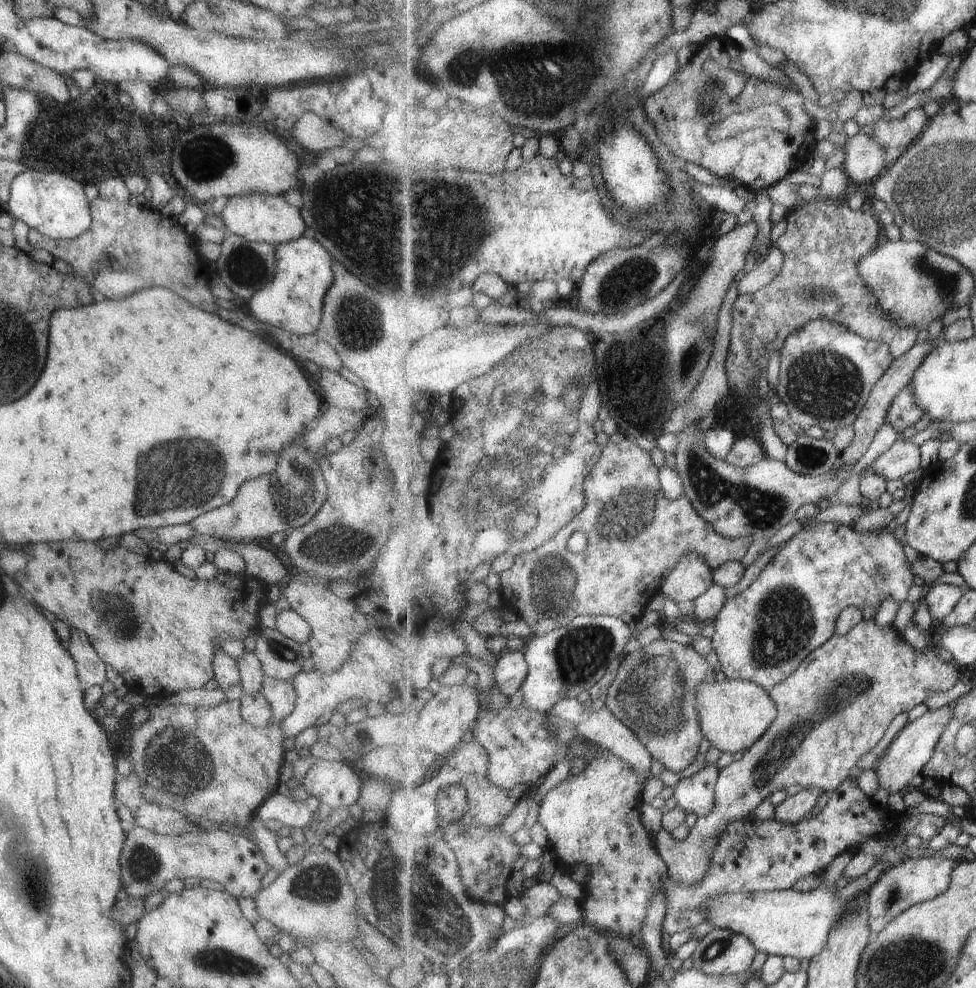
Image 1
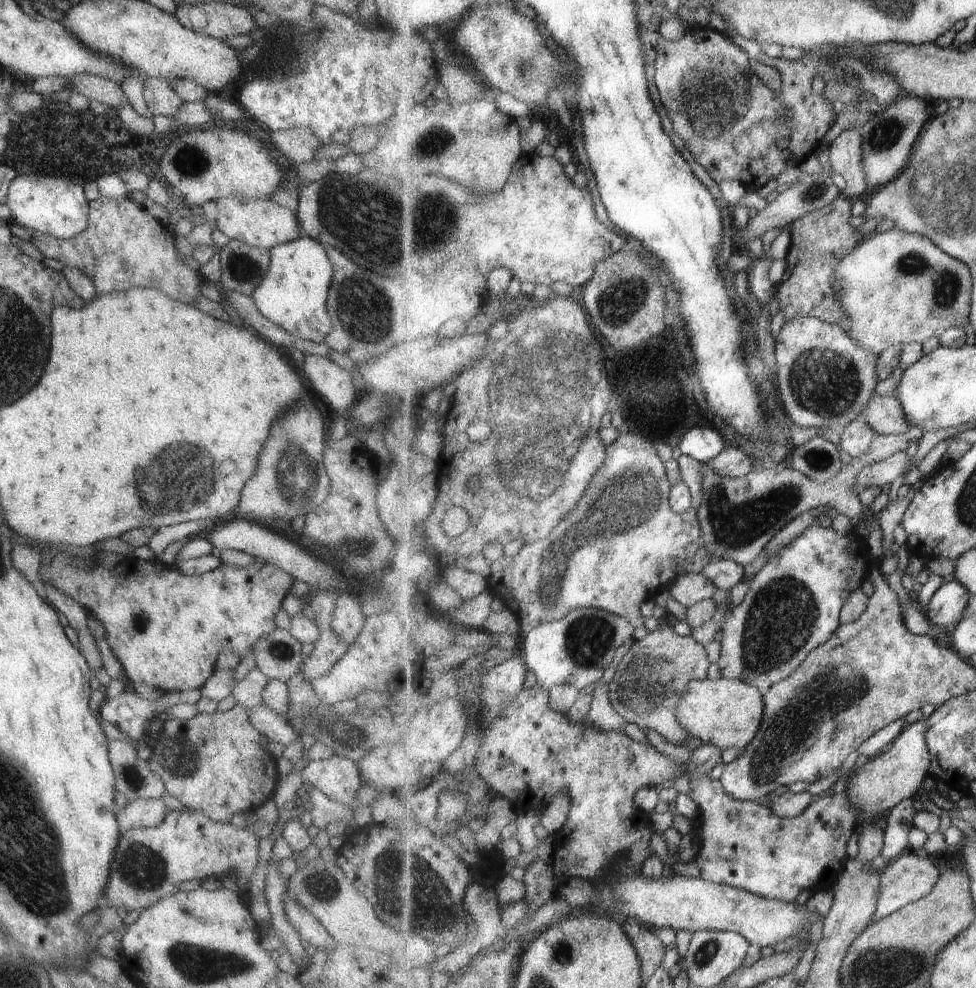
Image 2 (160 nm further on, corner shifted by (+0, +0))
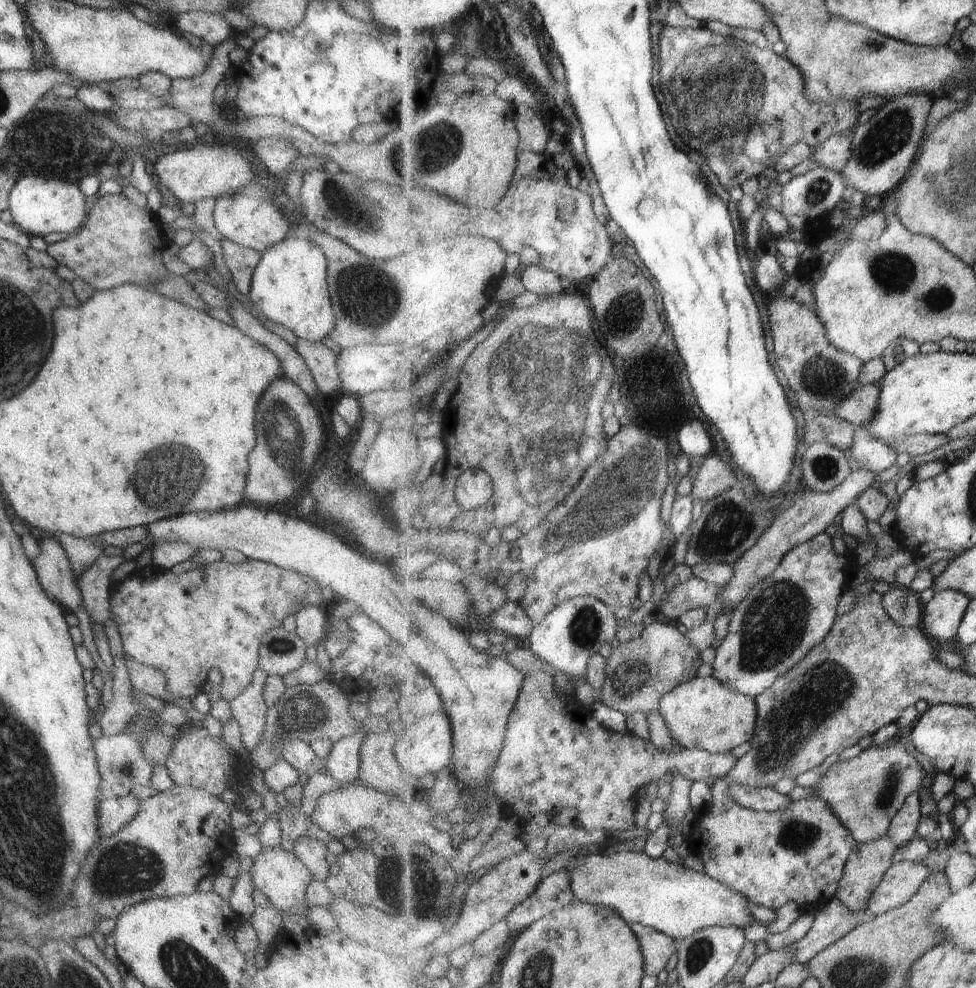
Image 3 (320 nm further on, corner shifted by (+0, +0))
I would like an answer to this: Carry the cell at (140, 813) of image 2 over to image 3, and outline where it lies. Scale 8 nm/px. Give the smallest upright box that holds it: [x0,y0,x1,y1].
[97,793,141,837]

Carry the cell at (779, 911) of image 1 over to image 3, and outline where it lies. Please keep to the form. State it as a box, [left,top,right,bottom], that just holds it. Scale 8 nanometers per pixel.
[568,850,753,942]

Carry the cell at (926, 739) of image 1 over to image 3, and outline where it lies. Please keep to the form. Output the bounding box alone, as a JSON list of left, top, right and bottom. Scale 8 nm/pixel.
[811,738,923,844]

